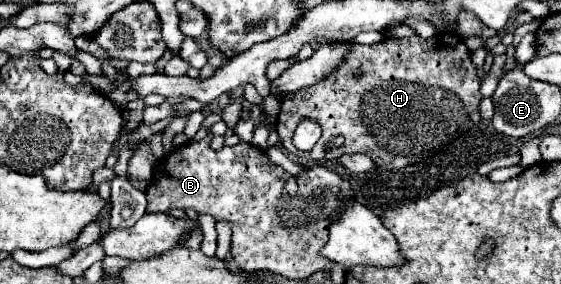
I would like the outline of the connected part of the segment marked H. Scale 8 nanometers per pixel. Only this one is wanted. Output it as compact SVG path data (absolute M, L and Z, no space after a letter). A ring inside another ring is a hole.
M417 33L411 35L411 37L403 37L403 39L385 39L385 41L379 41L379 43L373 43L373 45L359 45L359 43L353 43L351 47L351 53L347 55L345 59L345 65L339 67L339 71L335 71L335 75L329 75L327 79L315 83L315 85L309 85L309 87L303 87L301 91L295 91L295 93L285 93L285 95L279 95L281 97L281 109L279 109L279 115L277 115L277 133L279 133L279 143L293 155L301 157L301 159L307 159L307 161L321 161L321 159L337 159L339 155L343 153L363 153L371 159L375 159L375 165L379 169L387 169L387 171L393 171L393 169L401 169L405 165L411 165L411 163L419 163L419 159L427 159L427 155L433 155L441 145L457 139L461 133L469 131L473 125L479 123L479 103L481 103L481 93L479 93L479 77L477 77L477 71L469 59L469 49L463 41L463 37L459 37L457 33L437 33L435 37L431 39L421 39ZM301 117L313 117L321 129L323 129L323 135L321 139L317 141L317 145L311 149L311 151L299 151L295 145L293 145L293 131L297 127L297 123L301 121ZM335 137L345 137L345 143L341 147L333 147L333 149L327 149L329 143L335 139Z

